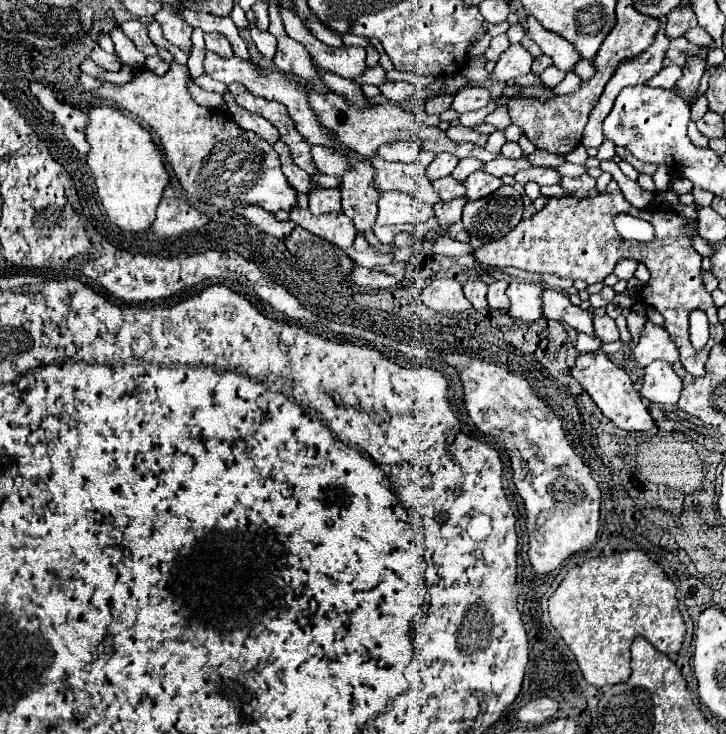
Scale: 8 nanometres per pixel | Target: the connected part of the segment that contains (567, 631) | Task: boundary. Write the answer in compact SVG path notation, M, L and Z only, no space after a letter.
M643 550L597 556L571 568L549 598L549 618L575 654L585 680L597 688L629 680L629 646L635 636L643 636L663 654L679 652L685 638L677 586Z

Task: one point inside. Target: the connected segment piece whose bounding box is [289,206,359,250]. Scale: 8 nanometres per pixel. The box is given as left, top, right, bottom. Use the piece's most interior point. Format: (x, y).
(336, 228)

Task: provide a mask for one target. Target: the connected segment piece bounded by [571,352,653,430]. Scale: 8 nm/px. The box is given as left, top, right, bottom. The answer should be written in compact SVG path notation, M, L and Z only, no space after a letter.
M603 352L593 354L581 354L575 360L575 366L571 368L573 378L585 388L585 392L593 398L593 402L599 406L599 410L621 430L649 430L653 426L653 418L643 404L643 398L637 394L633 382L625 374L625 370L617 368Z

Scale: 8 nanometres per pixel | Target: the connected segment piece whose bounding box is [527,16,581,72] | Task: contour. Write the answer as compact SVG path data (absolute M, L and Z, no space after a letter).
M531 16L527 18L527 24L529 24L529 26L527 26L527 36L537 42L537 46L543 50L543 54L549 56L559 70L563 70L563 72L573 72L575 64L581 60L577 48L575 48L571 42L559 38L555 32L545 30L545 28L543 28L535 18L531 18Z

